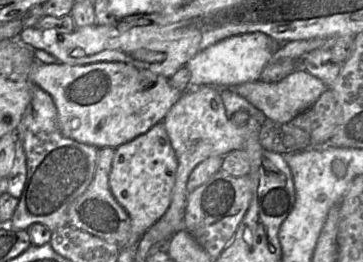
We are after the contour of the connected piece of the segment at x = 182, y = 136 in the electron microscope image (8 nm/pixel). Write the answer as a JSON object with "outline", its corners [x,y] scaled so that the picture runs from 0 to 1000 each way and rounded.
{"outline":[[[590,328],[534,332],[507,347],[460,427],[449,469],[490,615],[471,779],[444,828],[477,874],[477,897],[507,870],[515,691],[529,649],[576,599],[614,599],[642,573],[667,569],[686,485],[678,473],[656,481],[625,447],[606,340]]]}

